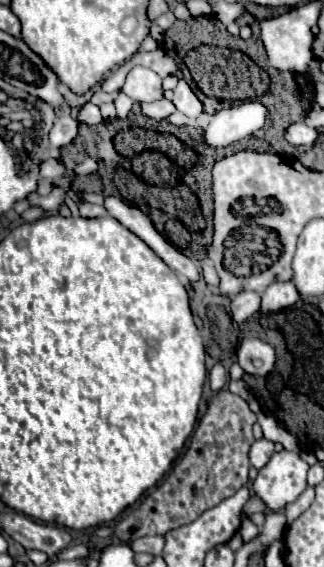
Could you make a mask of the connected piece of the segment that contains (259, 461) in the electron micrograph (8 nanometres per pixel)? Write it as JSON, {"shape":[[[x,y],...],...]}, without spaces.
{"shape":[[[261,438],[261,440],[255,440],[253,442],[253,446],[249,450],[249,460],[259,470],[259,468],[263,468],[269,462],[269,458],[273,456],[273,452],[275,452],[273,450],[273,442]]]}

